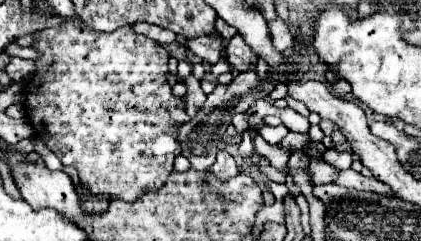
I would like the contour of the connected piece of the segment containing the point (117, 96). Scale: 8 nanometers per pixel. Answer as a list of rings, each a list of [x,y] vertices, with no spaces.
[[[74,16],[66,18],[66,26],[46,28],[46,30],[40,30],[40,32],[34,34],[34,38],[36,38],[34,48],[42,54],[42,58],[36,60],[36,74],[26,84],[26,90],[28,90],[28,94],[26,94],[26,116],[34,124],[36,136],[42,138],[42,142],[60,158],[60,162],[64,166],[74,166],[78,170],[78,176],[80,176],[80,182],[82,182],[84,188],[88,188],[96,196],[120,198],[120,200],[128,200],[128,202],[138,200],[138,198],[144,196],[144,192],[156,190],[166,182],[166,178],[172,172],[174,158],[178,156],[178,148],[180,148],[178,146],[178,128],[182,124],[190,122],[190,116],[184,110],[182,98],[176,98],[170,92],[170,84],[166,80],[170,56],[158,42],[154,42],[154,40],[150,40],[142,34],[136,34],[132,28],[118,28],[110,34],[94,34],[94,30],[86,30],[86,26],[78,26],[76,22],[70,22],[70,18],[74,18]]]

